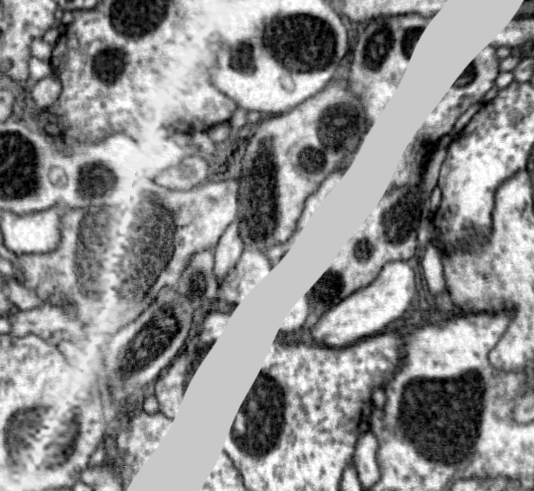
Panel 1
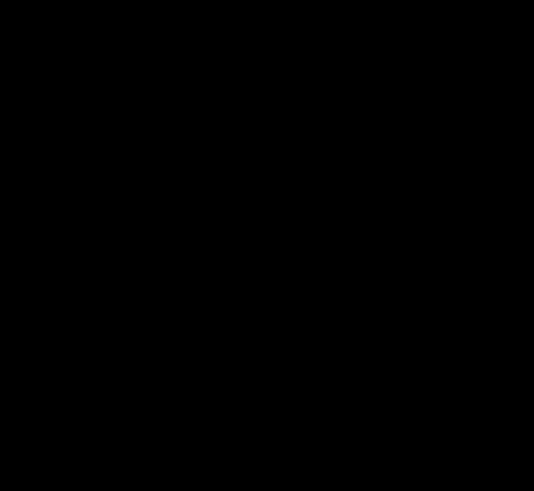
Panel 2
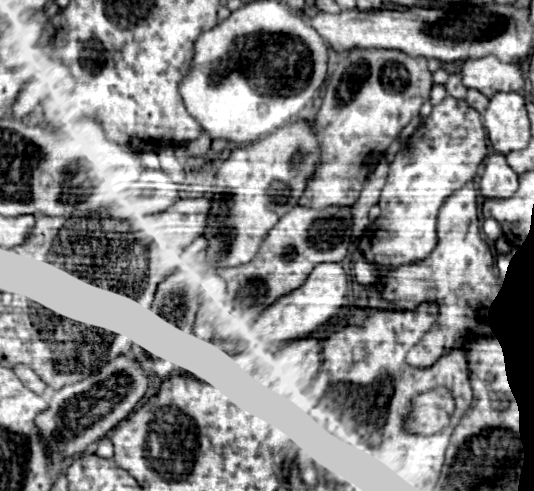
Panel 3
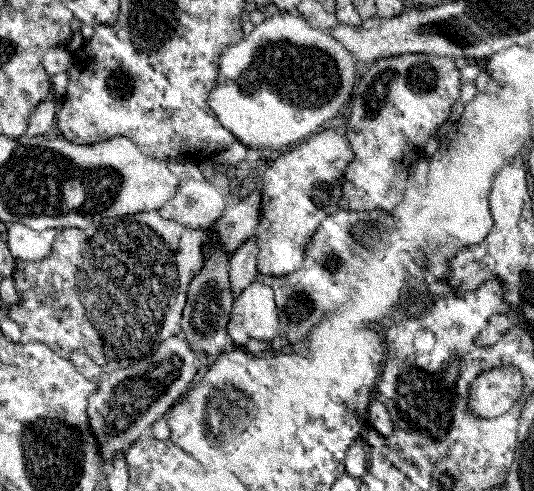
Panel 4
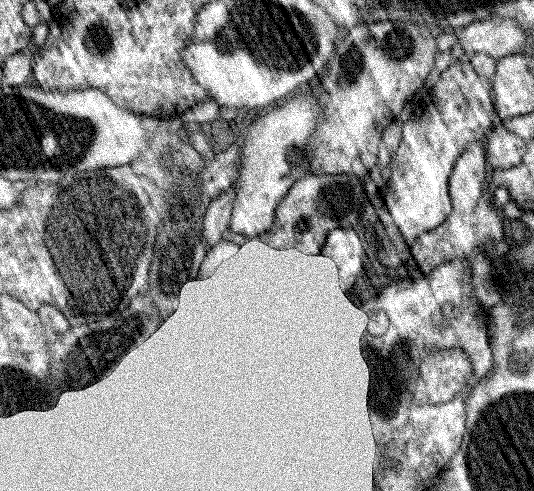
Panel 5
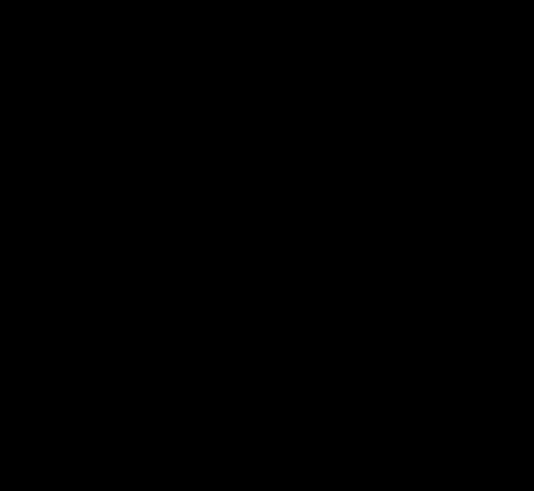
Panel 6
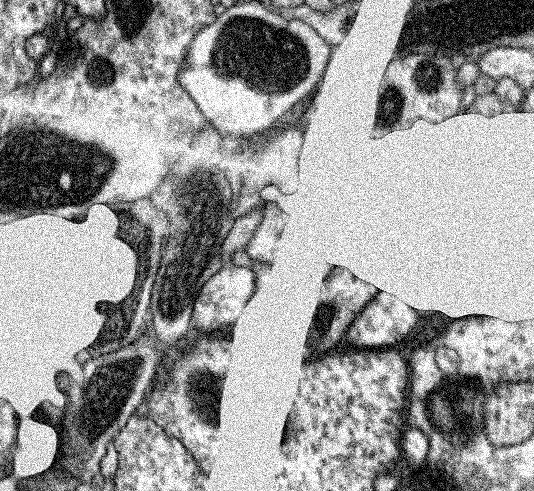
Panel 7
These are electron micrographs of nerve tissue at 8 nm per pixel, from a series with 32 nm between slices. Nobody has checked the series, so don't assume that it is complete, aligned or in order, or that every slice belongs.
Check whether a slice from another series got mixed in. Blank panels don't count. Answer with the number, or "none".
none

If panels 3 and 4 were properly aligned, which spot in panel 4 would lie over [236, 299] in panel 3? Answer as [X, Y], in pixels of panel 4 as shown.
[287, 308]

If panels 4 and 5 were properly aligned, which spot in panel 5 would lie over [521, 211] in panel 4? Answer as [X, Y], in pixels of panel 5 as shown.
[479, 197]

